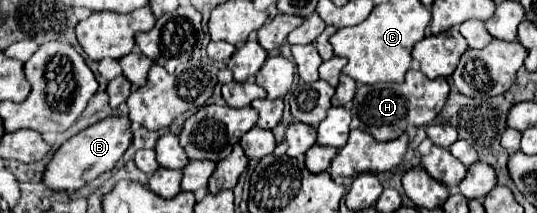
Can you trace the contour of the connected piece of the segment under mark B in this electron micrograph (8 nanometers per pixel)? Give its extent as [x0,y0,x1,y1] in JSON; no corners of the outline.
[43,116,131,192]

